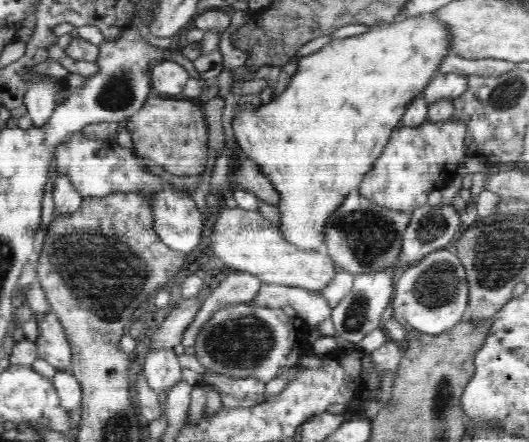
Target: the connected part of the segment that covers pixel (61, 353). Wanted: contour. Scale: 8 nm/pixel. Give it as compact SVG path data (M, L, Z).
M47 314L39 323L39 337L35 341L38 358L46 360L54 368L68 369L72 365L72 353L65 331L57 317Z

